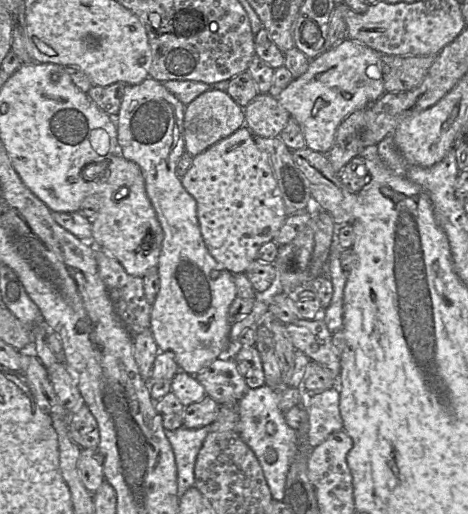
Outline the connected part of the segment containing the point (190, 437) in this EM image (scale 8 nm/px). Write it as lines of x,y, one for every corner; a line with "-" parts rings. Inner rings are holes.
211,424
190,429
184,425
175,430
164,430
171,444
177,467
177,494
182,497
183,492
195,485
195,463
202,444
211,432

